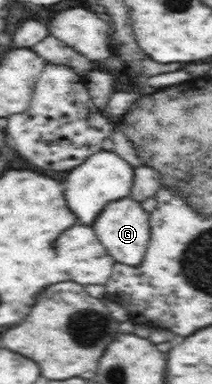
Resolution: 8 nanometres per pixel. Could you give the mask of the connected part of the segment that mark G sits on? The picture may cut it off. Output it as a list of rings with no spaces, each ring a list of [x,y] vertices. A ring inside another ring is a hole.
[[[132,196],[110,202],[102,209],[92,226],[104,249],[114,261],[128,266],[140,265],[151,235],[150,213],[142,207],[142,202]]]

